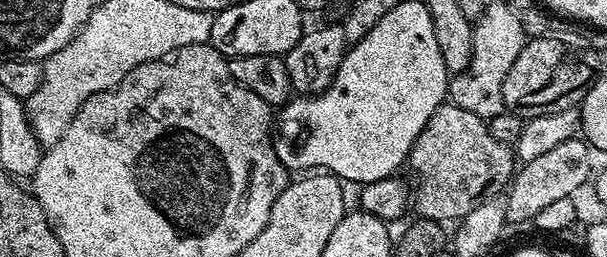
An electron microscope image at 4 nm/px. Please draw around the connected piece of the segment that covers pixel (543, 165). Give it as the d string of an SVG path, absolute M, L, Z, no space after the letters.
M576 136L552 148L551 152L524 163L514 173L513 181L509 183L503 198L506 219L510 223L529 224L535 216L539 216L542 208L552 204L554 200L573 198L576 190L589 178L589 154L591 155L589 143Z

